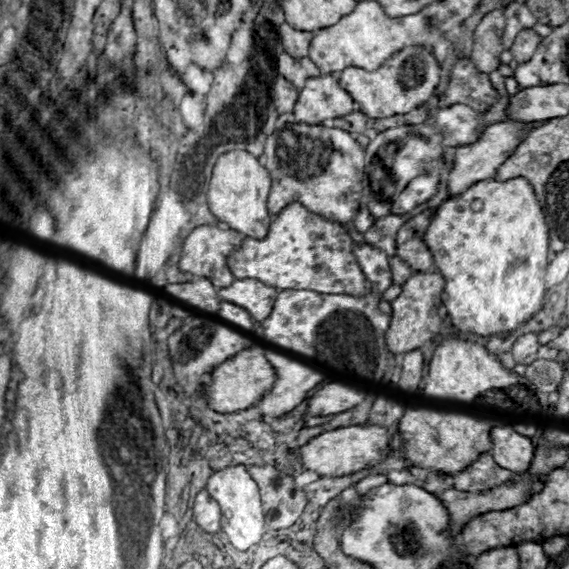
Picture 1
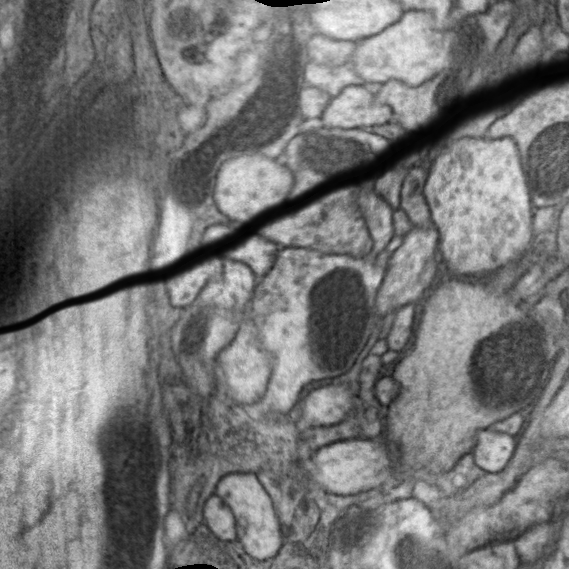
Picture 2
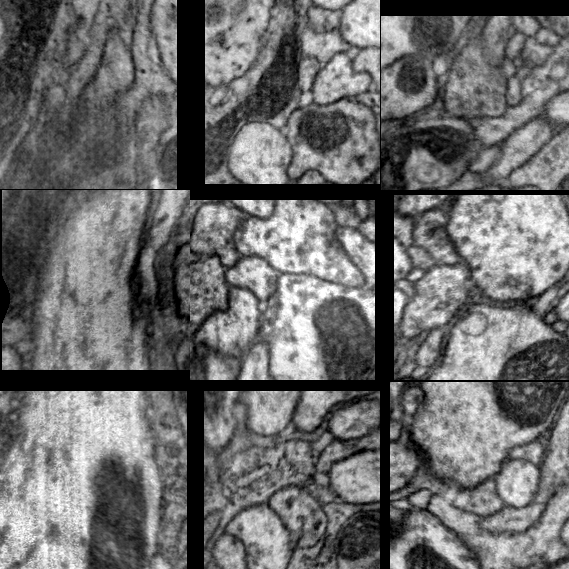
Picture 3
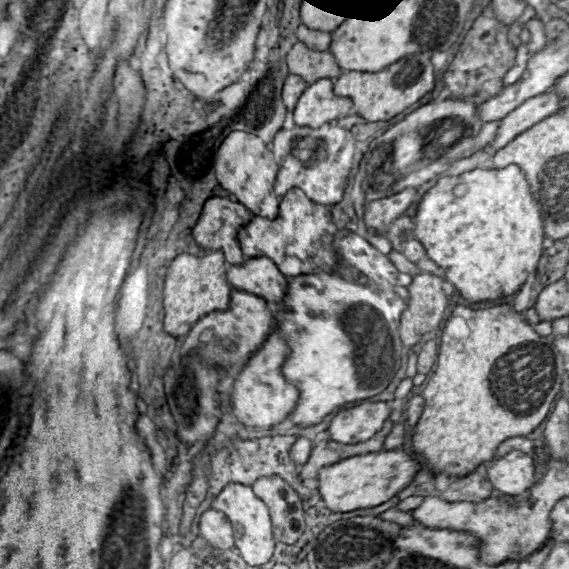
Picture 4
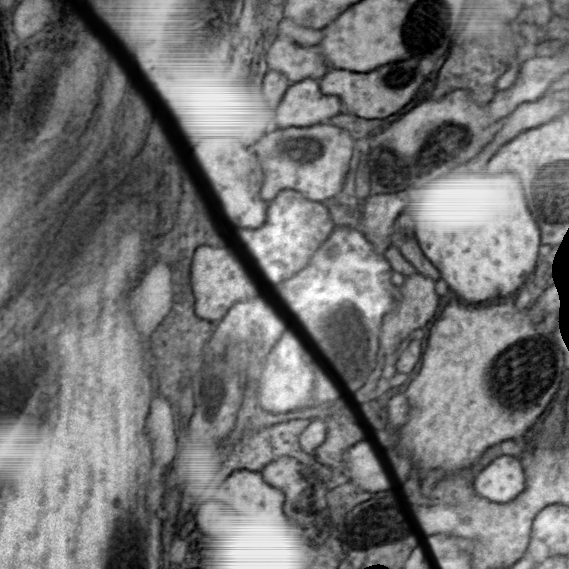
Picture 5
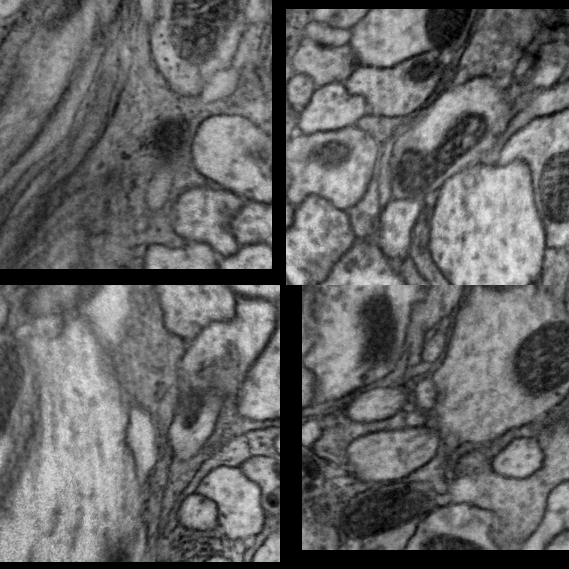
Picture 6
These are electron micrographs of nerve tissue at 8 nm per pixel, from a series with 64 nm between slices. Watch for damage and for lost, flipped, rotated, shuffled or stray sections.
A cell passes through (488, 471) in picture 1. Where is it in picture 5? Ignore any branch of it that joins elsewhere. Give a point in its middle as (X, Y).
(457, 490)

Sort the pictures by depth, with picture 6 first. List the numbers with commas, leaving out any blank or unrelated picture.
6, 5, 4, 3, 2, 1

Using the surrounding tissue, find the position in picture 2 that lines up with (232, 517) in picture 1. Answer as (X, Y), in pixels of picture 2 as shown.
(247, 528)

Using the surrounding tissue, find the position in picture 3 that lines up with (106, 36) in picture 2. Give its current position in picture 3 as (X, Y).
(99, 24)

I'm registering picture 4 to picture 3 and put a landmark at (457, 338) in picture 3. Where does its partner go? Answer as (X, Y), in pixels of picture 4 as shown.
(448, 343)

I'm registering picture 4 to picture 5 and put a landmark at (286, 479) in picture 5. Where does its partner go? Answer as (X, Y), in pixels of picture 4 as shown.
(273, 493)

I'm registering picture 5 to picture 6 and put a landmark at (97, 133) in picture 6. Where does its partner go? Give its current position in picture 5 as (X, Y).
(140, 142)

